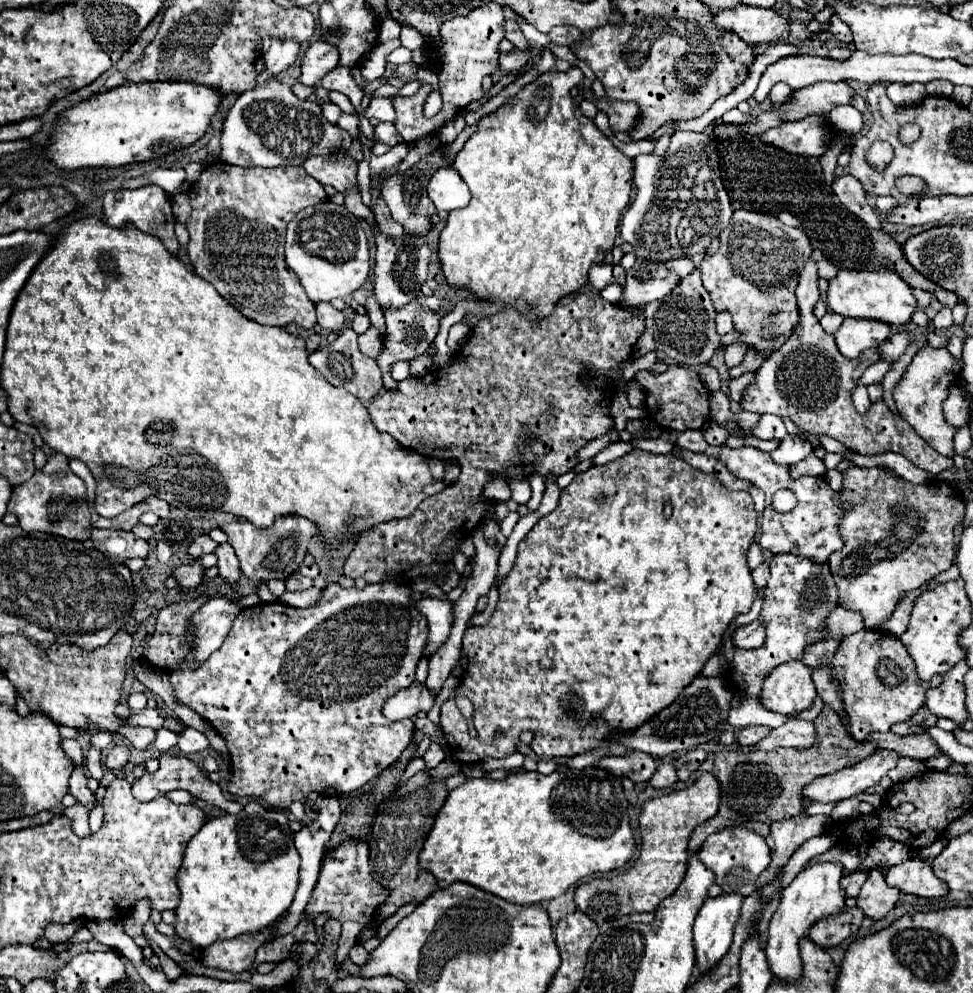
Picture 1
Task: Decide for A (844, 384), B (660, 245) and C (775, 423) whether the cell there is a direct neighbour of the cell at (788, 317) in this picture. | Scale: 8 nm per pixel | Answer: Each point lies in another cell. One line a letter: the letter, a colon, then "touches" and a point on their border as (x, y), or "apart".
A: touches (795, 290)
B: touches (727, 224)
C: apart

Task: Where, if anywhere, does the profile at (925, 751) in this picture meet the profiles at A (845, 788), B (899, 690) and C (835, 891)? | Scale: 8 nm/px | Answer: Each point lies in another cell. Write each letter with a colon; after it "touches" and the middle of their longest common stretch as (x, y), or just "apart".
A: touches (892, 750)
B: touches (877, 731)
C: apart

